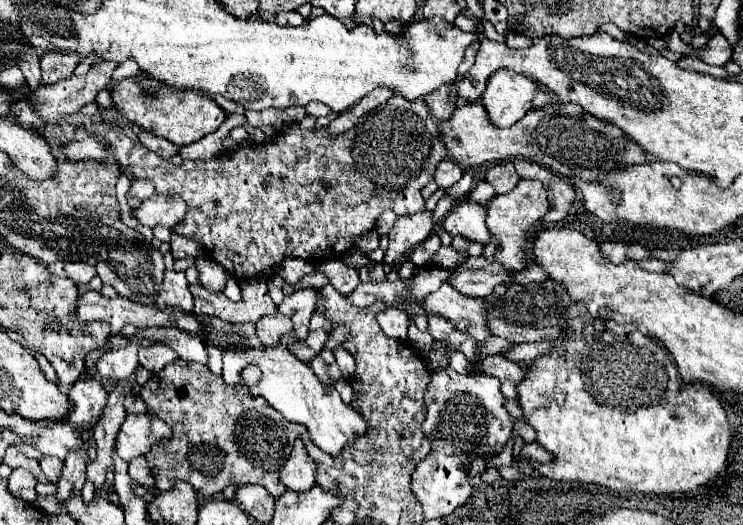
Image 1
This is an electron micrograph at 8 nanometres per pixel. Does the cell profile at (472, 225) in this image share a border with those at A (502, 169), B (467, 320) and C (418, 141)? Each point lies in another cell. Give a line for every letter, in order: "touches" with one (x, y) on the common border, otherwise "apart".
A: apart
B: apart
C: apart

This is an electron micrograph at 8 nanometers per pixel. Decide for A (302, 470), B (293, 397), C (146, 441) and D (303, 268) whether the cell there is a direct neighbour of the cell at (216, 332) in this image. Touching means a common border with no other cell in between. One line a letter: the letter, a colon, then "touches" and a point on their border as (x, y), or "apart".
A: apart
B: touches (245, 350)
C: apart
D: apart

